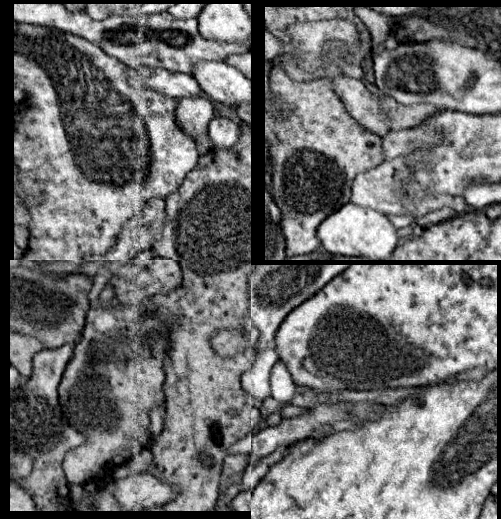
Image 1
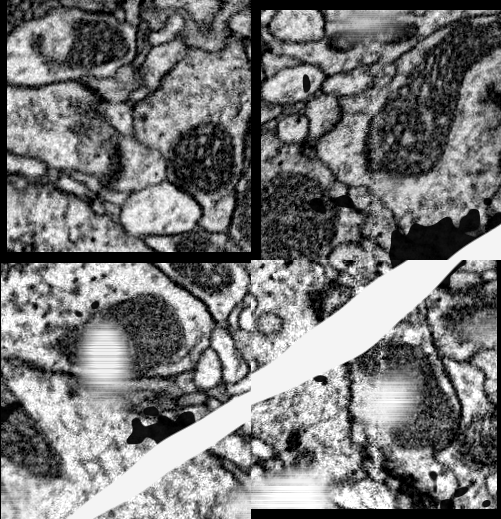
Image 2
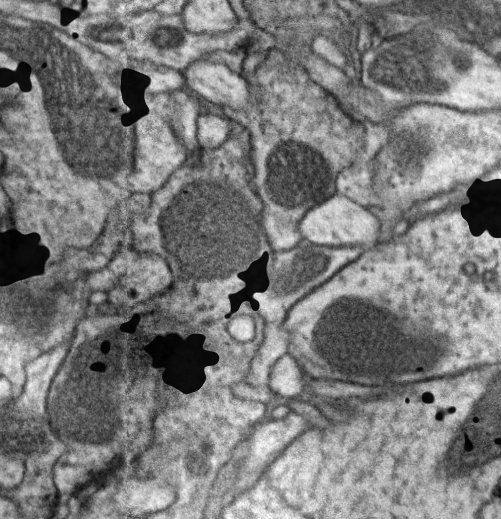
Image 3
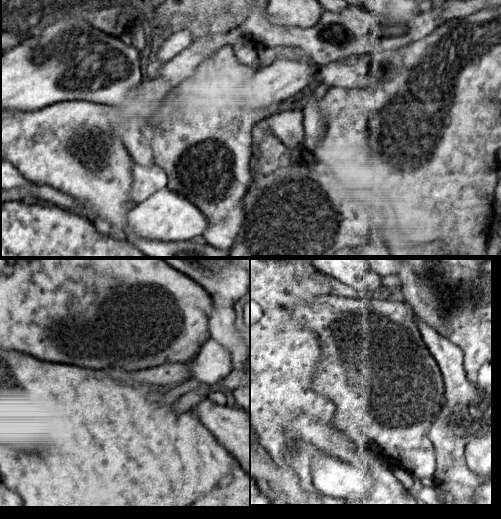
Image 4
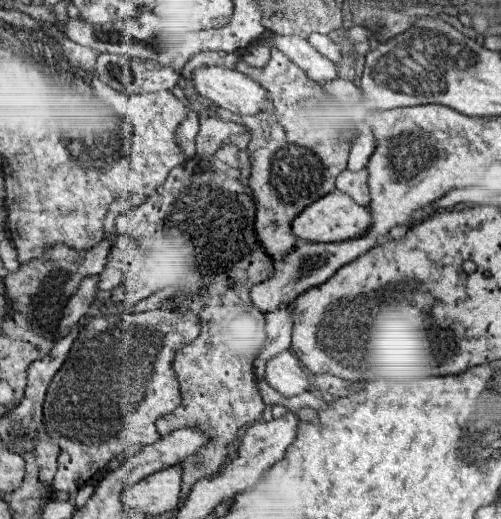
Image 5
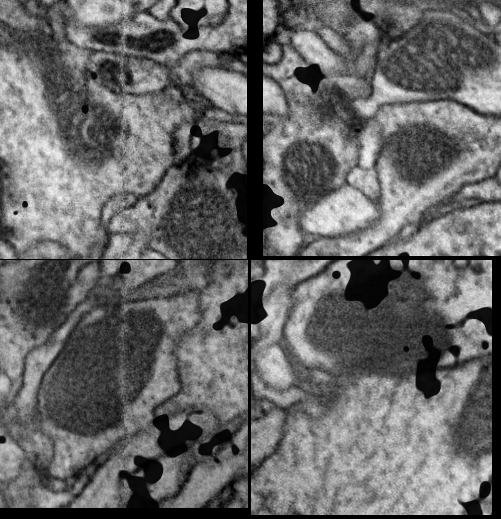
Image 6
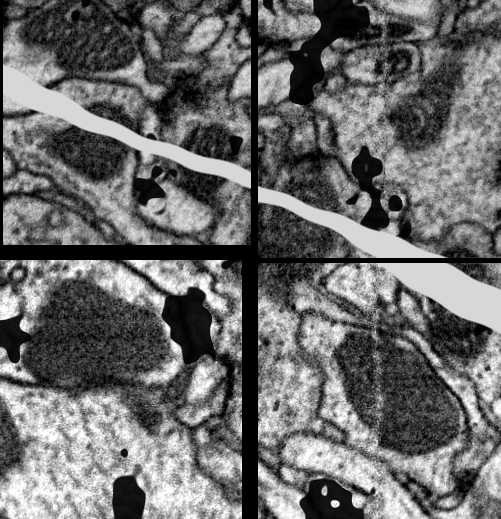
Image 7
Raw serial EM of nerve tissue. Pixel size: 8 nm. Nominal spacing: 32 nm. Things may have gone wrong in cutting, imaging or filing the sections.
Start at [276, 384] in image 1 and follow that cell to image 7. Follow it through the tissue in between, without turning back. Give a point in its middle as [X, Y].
[210, 372]

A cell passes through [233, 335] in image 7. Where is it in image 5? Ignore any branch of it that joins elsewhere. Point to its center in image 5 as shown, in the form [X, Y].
[201, 218]

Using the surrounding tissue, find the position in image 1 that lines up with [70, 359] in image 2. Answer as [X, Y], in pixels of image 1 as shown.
[419, 371]

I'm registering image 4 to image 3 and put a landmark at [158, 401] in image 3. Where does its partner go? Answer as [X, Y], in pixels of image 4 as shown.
[331, 385]

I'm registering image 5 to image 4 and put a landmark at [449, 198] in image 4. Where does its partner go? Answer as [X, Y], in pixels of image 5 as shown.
[51, 203]

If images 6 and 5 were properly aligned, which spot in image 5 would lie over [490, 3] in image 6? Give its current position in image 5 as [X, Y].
[478, 7]

